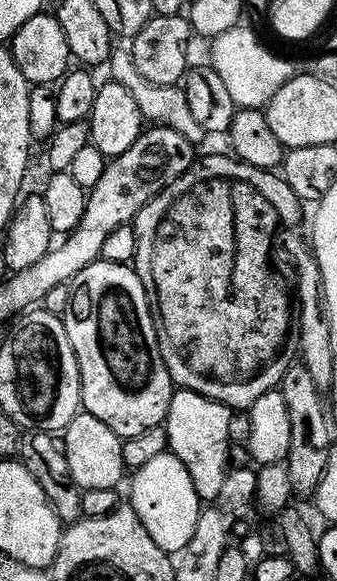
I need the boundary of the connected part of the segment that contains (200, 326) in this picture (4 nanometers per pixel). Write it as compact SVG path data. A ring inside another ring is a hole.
M225 154L225 156L204 156L193 160L190 167L183 172L176 180L171 180L160 193L142 210L138 210L134 227L136 230L136 259L134 267L138 278L142 282L145 292L148 293L148 307L152 310L152 324L156 328L156 345L160 347L160 357L170 374L173 385L176 388L194 390L211 400L222 402L233 410L247 410L254 401L262 398L262 394L273 391L279 385L282 374L293 363L294 356L288 353L288 296L276 285L276 280L272 277L272 272L268 269L268 255L272 252L272 235L276 232L276 227L280 223L288 224L291 220L296 220L300 216L302 201L290 190L290 186L284 181L283 175L275 171L241 164L235 156ZM213 196L216 199L216 208L224 212L228 208L229 224L220 224L211 232L208 228L192 228L188 221L188 215L192 208L187 204L187 200L208 200ZM236 232L252 232L245 240L239 240Z

